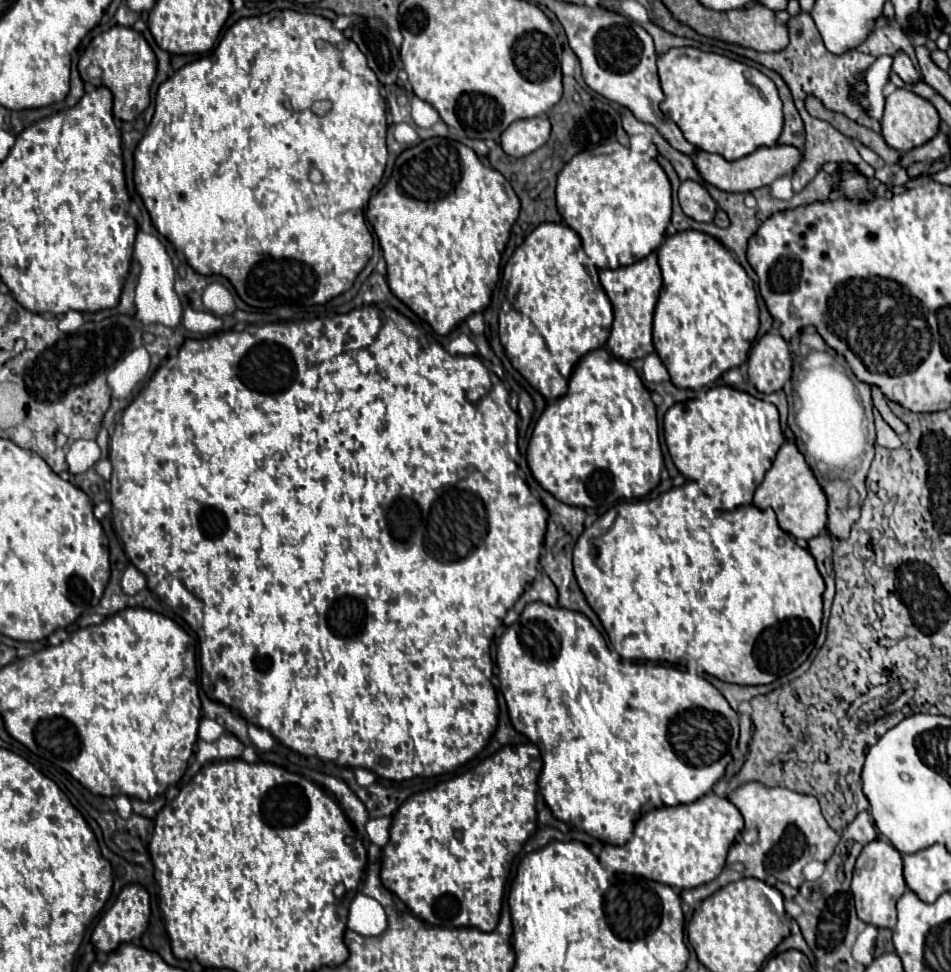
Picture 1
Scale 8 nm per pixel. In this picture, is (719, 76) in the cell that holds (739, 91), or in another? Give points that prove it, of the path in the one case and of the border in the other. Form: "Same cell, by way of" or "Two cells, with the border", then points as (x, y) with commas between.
Same cell, by way of (729, 83)

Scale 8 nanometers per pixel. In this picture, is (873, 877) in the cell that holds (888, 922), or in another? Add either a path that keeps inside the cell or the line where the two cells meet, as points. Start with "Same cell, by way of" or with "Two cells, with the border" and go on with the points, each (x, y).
Same cell, by way of (879, 901)

